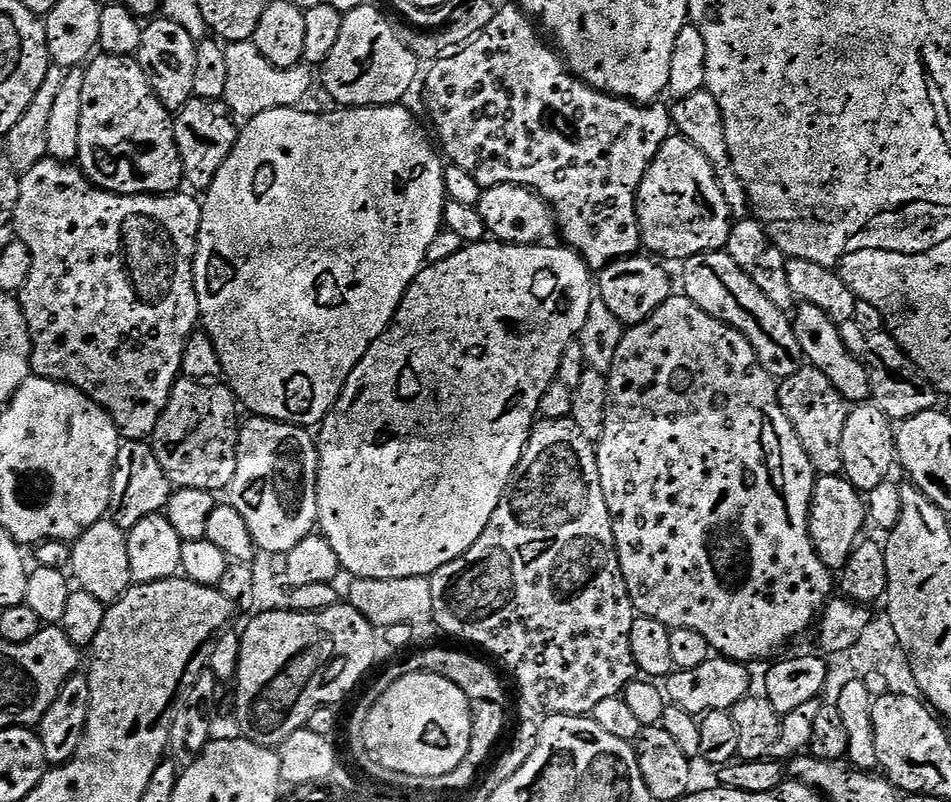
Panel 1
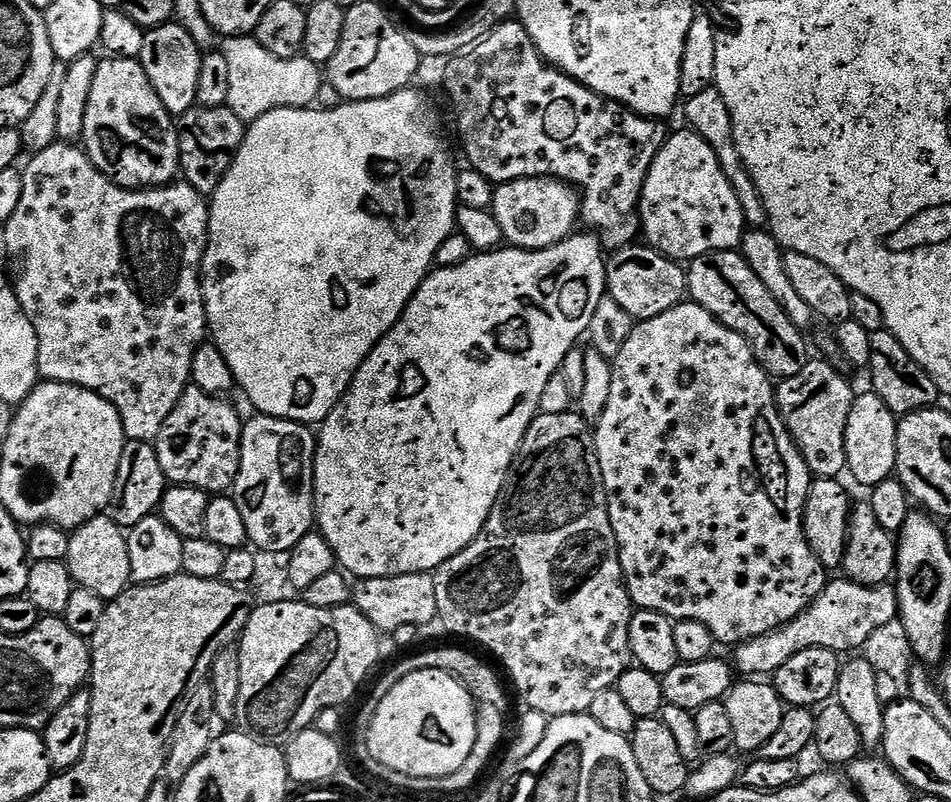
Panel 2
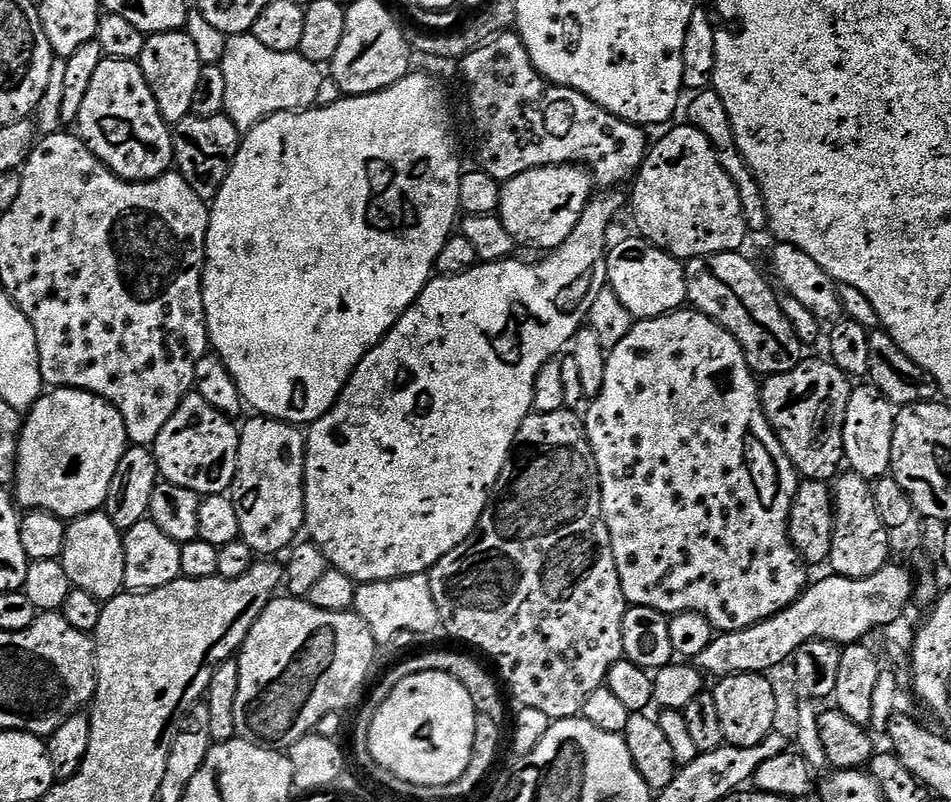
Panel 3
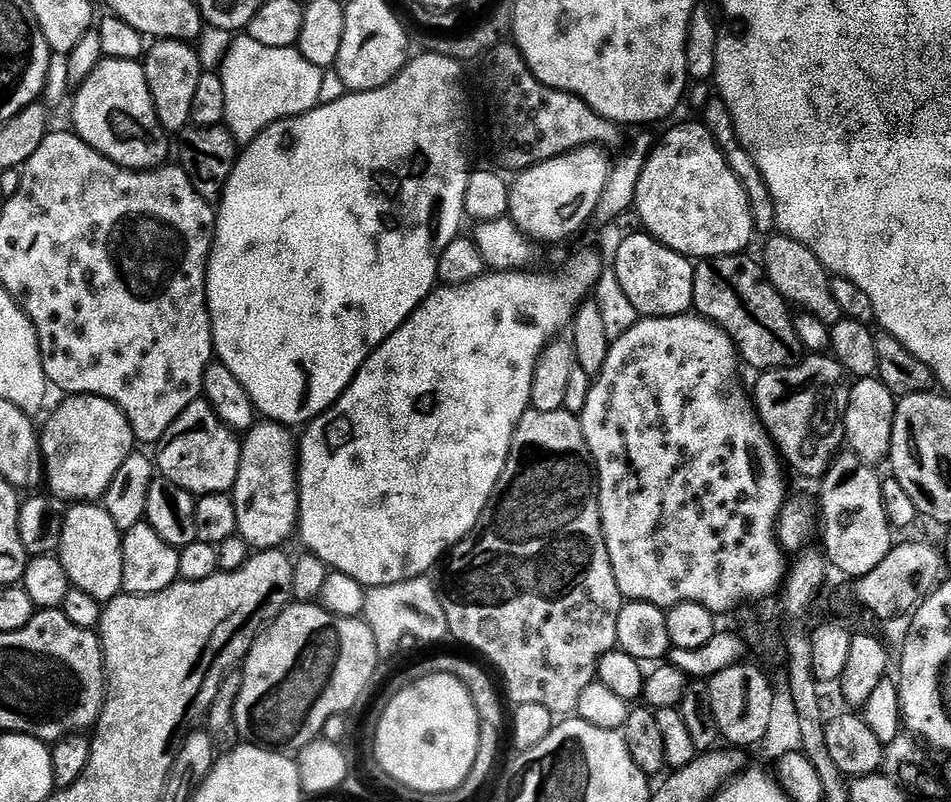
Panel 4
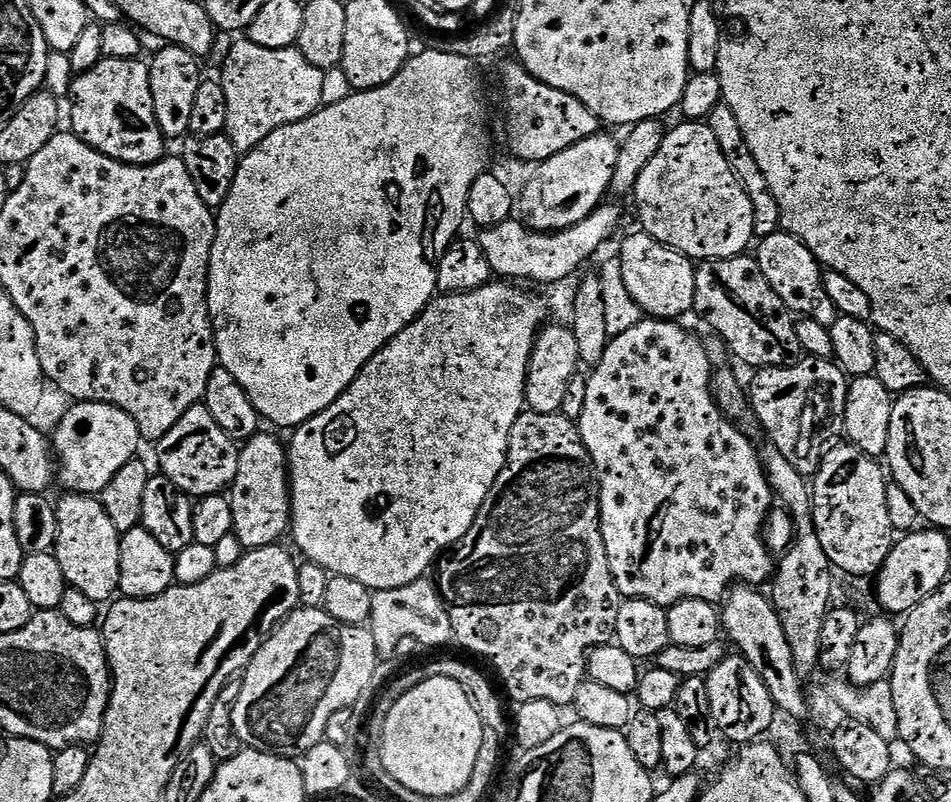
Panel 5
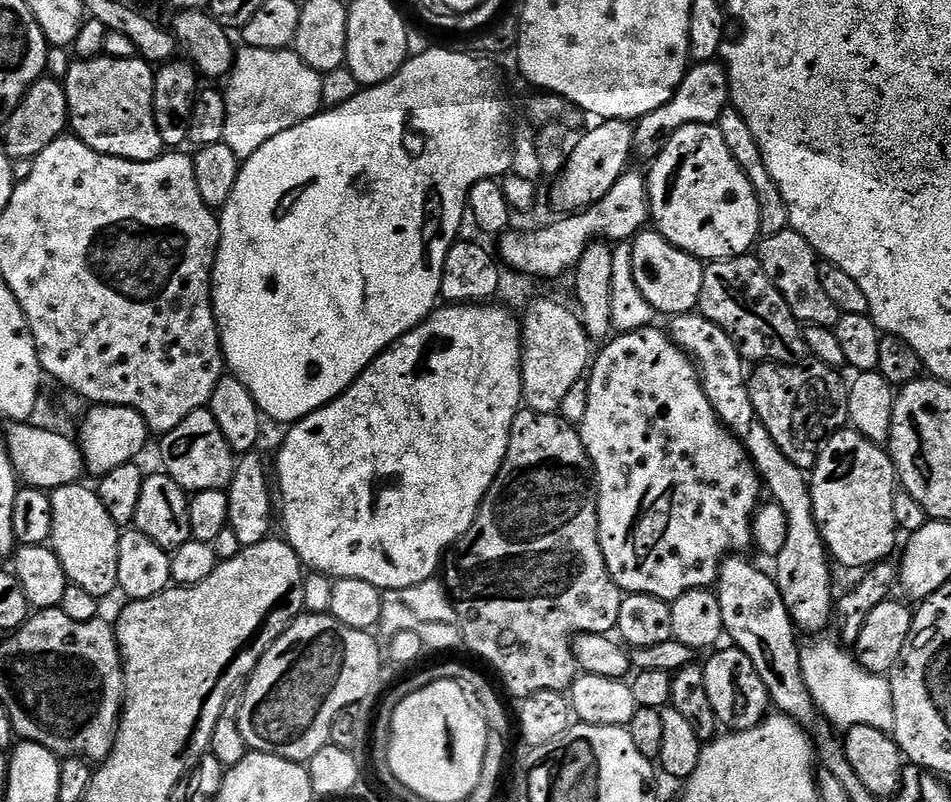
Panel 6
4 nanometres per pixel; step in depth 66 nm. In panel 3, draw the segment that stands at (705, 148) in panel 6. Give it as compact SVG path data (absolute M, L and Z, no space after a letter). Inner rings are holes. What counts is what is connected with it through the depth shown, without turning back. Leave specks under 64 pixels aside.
M684 122L681 128L666 133L660 144L664 148L676 148L676 153L673 156L668 152L662 153L660 161L652 168L656 176L646 177L644 188L636 192L641 200L639 235L681 262L715 252L743 249L750 229L744 221L740 195L728 171L714 167L718 157L710 138L691 123ZM671 160L672 168L668 165Z

